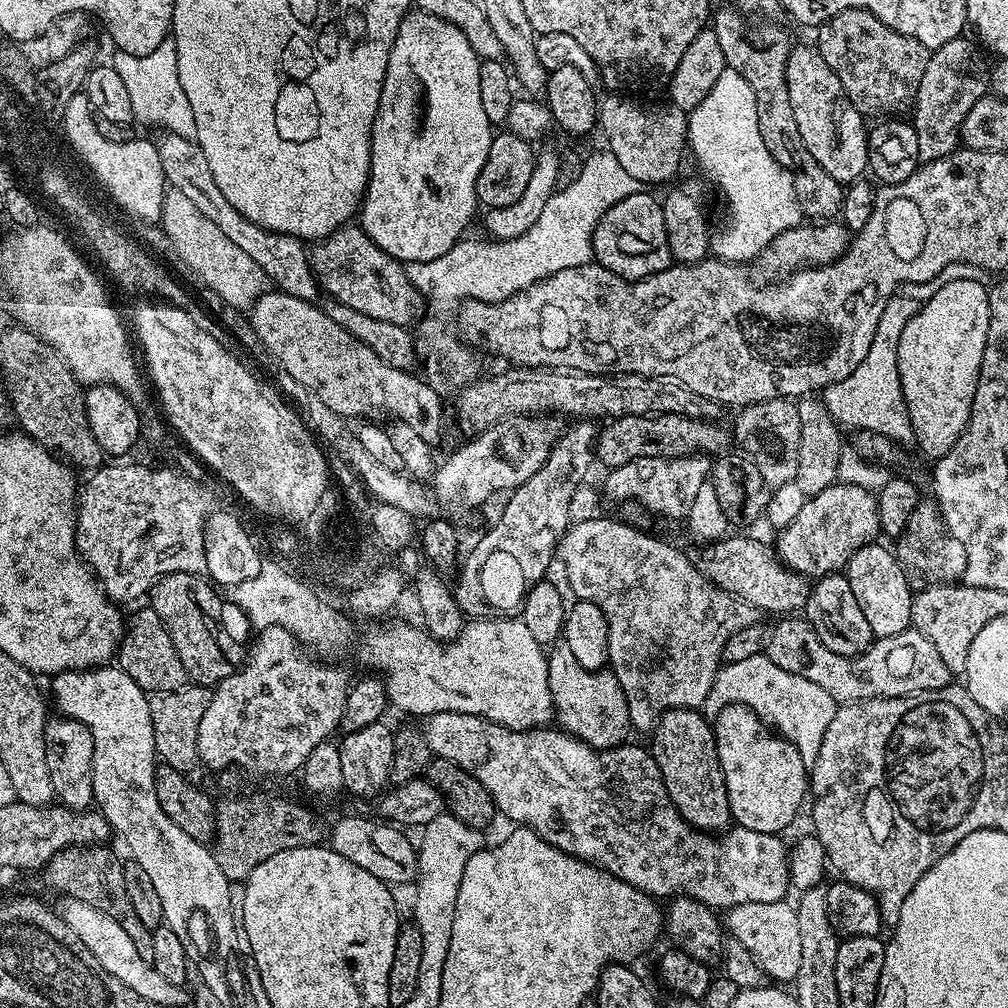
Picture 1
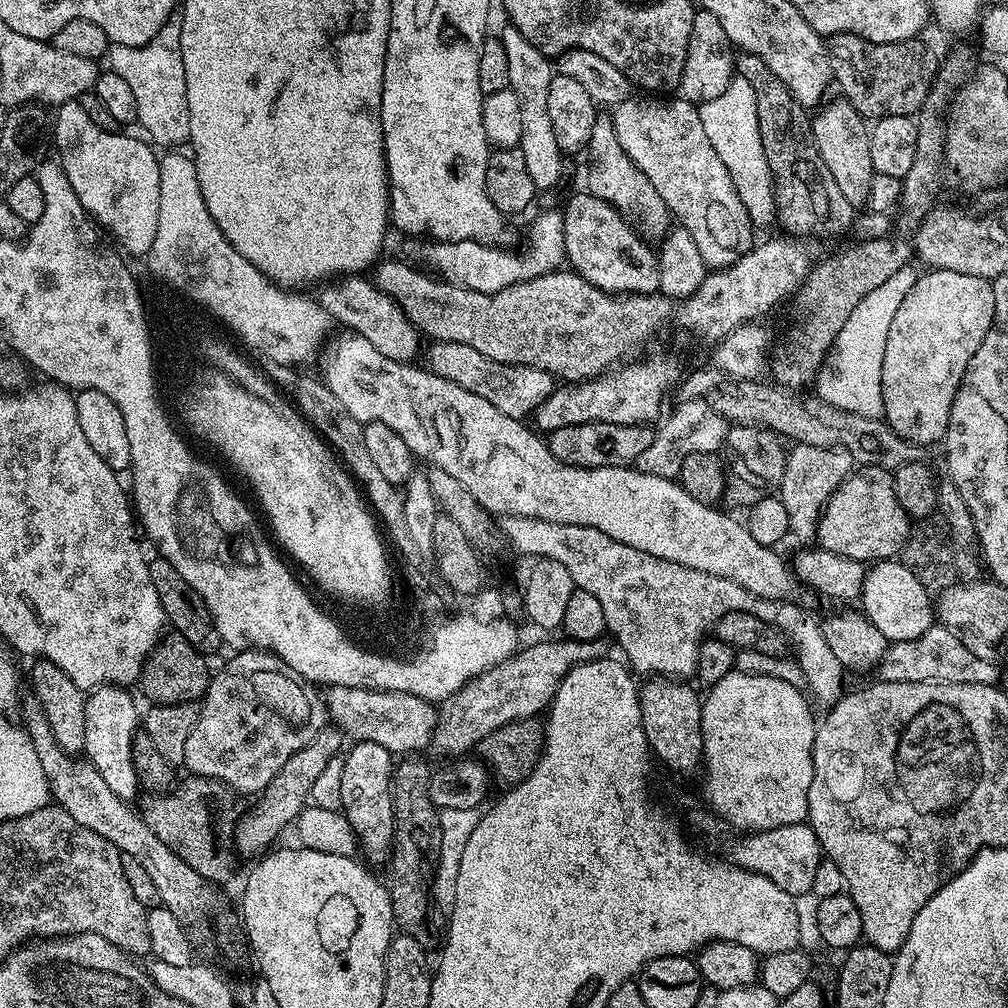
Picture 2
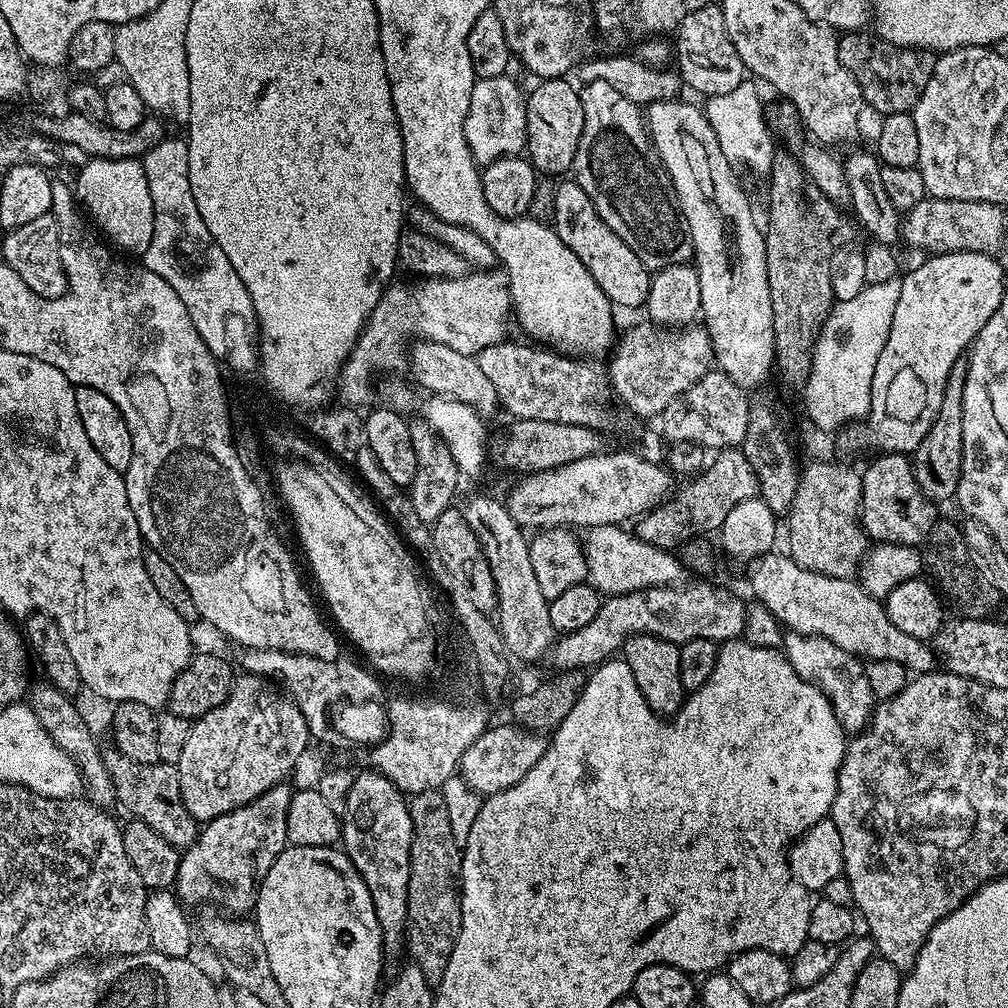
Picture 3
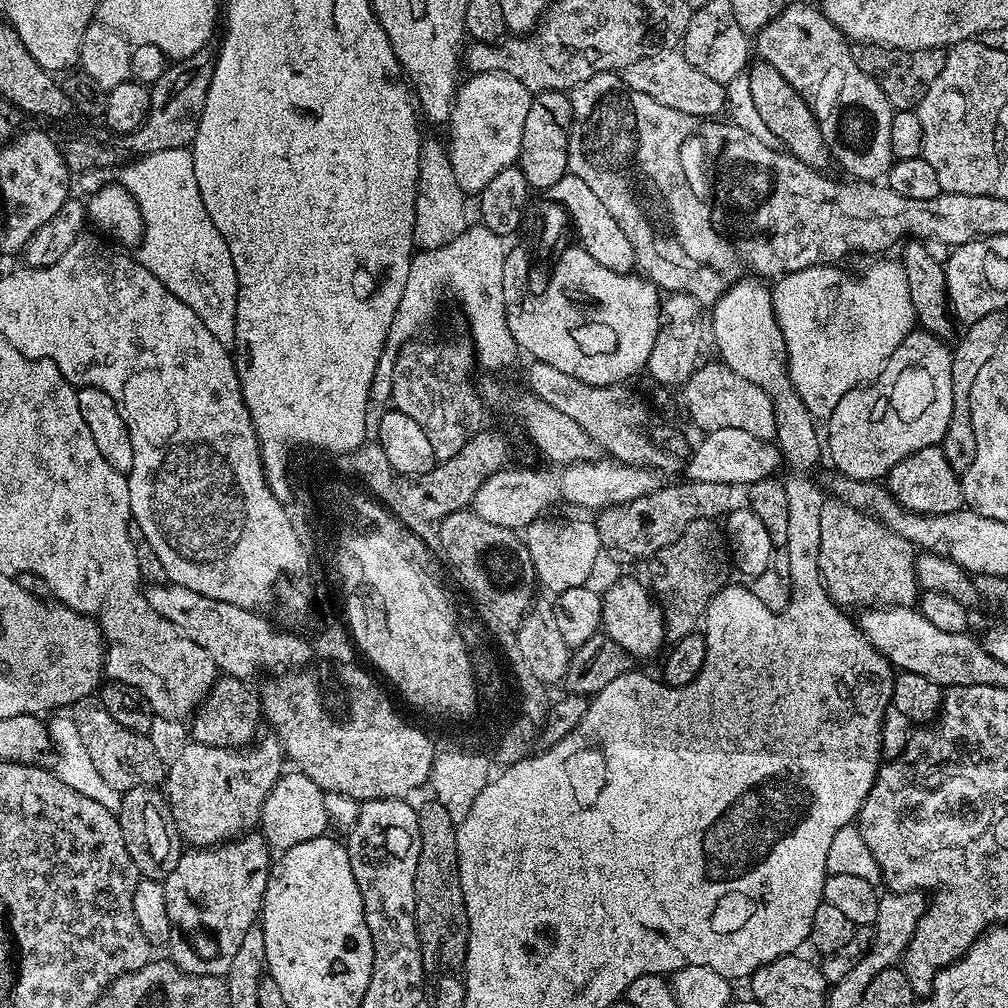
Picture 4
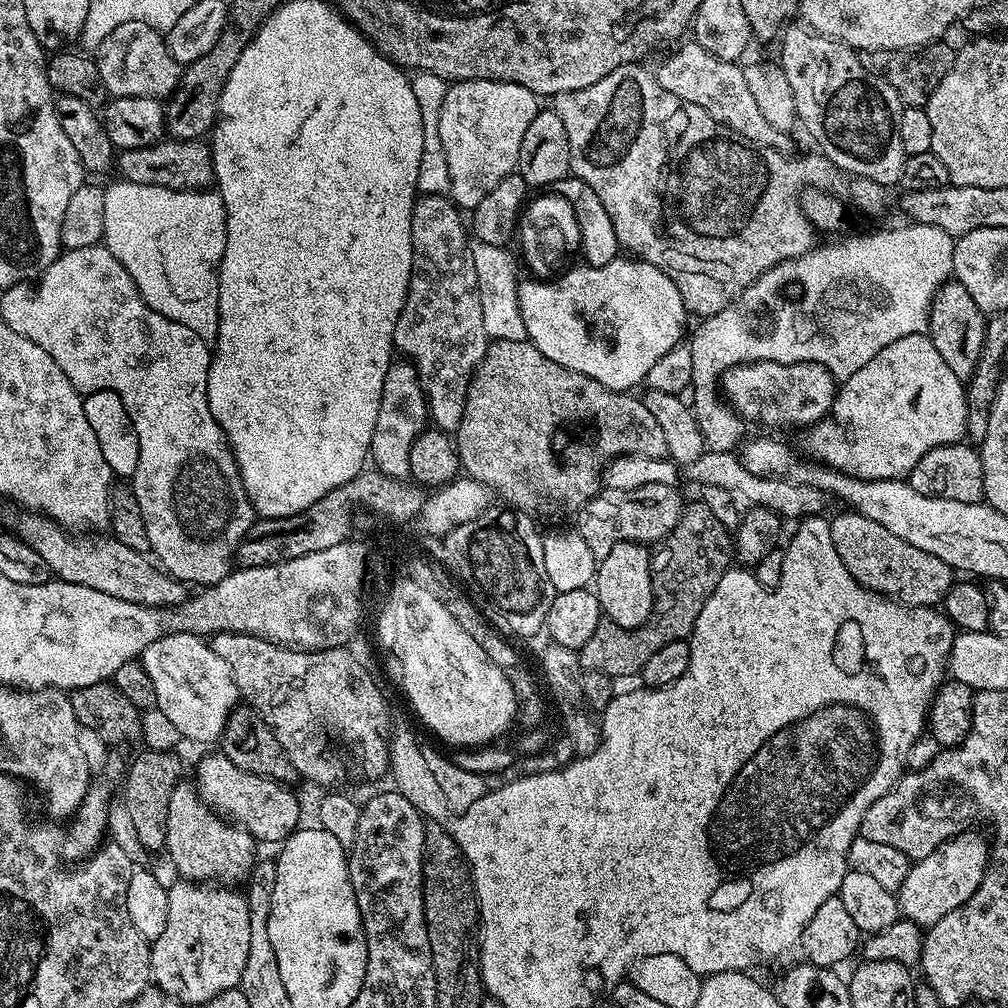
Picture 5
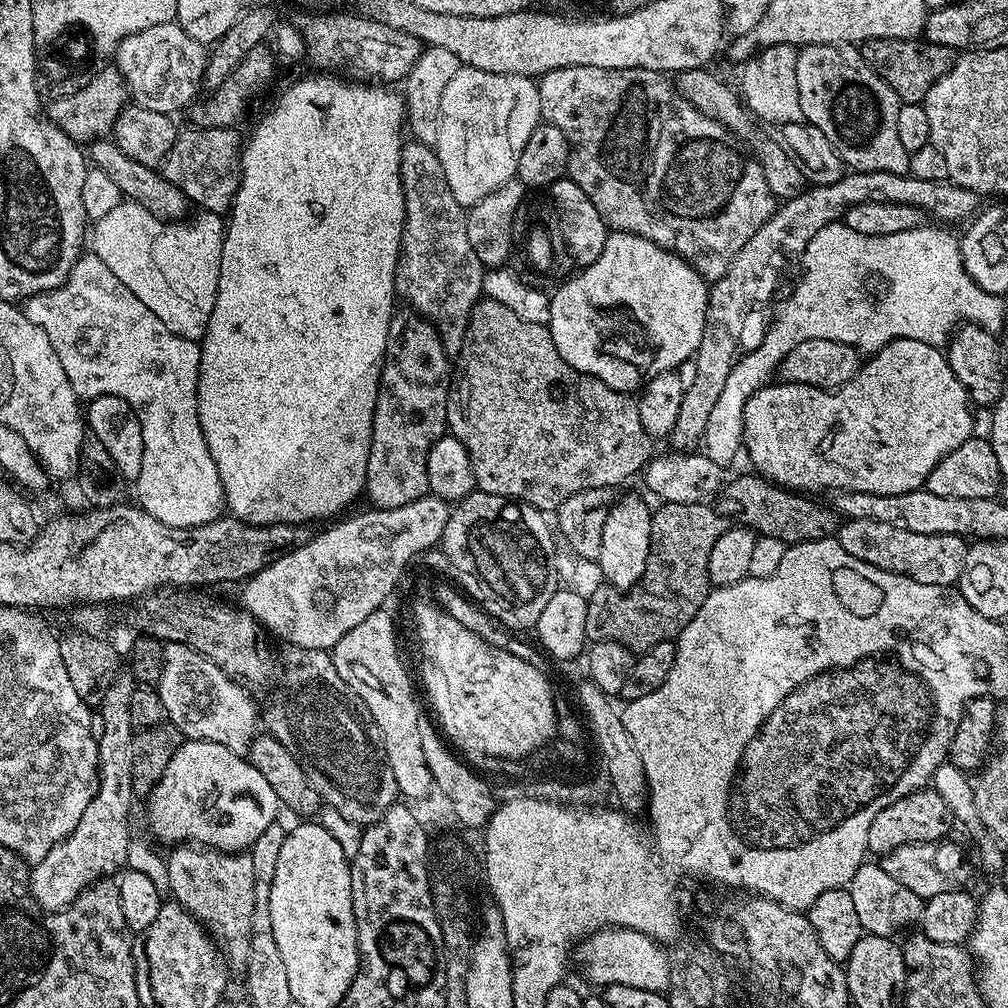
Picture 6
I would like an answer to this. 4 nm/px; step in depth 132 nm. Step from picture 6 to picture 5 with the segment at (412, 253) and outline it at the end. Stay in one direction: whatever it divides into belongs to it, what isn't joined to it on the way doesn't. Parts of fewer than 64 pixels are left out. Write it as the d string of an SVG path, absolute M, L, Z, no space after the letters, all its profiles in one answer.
M421 195L412 208L412 273L406 302L394 326L392 347L415 366L428 403L431 423L441 432L455 433L462 422L468 384L486 354L490 339L483 325L482 300L470 249L470 236L461 209L447 195Z

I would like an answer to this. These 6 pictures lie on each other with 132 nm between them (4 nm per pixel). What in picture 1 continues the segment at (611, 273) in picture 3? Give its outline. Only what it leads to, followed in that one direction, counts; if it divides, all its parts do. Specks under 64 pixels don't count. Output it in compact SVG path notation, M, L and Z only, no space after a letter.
M651 191L635 192L630 194L630 198L622 198L622 202L610 206L610 210L606 210L606 214L602 214L602 218L596 223L592 235L592 254L595 263L627 280L641 280L653 276L672 267L674 263L670 254L670 242L666 242L666 218L662 214L662 203L648 192Z

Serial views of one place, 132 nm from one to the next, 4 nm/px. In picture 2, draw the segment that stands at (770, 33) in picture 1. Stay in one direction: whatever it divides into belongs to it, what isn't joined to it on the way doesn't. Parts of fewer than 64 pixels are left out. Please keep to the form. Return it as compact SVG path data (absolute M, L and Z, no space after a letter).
M740 52L734 60L735 75L746 78L754 90L754 103L758 106L758 134L762 138L762 150L766 150L766 162L770 166L774 198L776 199L776 220L785 233L793 237L836 236L853 227L858 215L857 209L838 190L818 146L814 146L812 121L809 109L802 107L790 94L786 82L749 52Z

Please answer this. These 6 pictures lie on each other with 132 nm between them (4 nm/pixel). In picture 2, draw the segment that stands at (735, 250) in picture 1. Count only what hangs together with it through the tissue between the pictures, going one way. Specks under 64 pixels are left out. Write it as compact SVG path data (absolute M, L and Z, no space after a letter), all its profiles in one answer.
M733 75L730 86L726 86L718 98L710 98L710 102L699 105L699 109L706 138L710 138L710 146L714 146L718 158L722 158L734 182L734 190L738 190L738 198L742 198L742 206L746 206L746 214L753 225L760 229L773 223L776 220L774 186L770 166L766 162L766 150L762 150L762 138L758 134L758 106L754 103L750 82Z

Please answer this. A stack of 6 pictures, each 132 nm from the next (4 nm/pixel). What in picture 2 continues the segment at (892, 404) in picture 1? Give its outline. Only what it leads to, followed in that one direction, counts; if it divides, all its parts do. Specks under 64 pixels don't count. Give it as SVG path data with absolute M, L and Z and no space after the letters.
M909 266L898 270L898 274L886 278L878 290L870 290L846 318L846 326L838 330L838 338L832 351L824 359L819 374L814 381L815 395L821 400L838 406L838 410L850 410L850 414L862 414L862 418L881 419L884 415L882 402L882 354L886 354L886 334L890 334L890 321L898 310L898 305L910 294L918 275L917 269Z

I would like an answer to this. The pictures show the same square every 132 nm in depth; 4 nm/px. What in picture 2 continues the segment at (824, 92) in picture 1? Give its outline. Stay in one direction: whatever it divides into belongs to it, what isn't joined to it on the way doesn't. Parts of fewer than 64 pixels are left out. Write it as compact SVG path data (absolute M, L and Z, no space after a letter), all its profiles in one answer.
M843 98L831 100L817 107L811 117L814 146L818 146L818 154L822 154L822 162L826 162L826 170L830 170L834 183L838 185L838 190L842 190L846 202L860 210L868 203L870 178L873 173L868 137L870 128L865 117L856 113L851 102Z

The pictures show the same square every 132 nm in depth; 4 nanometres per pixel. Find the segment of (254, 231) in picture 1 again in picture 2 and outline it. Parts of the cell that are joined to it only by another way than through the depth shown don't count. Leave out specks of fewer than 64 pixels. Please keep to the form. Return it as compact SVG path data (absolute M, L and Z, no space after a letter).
M355 276L342 278L323 285L319 289L317 303L326 310L337 325L341 324L351 333L359 334L378 350L378 354L386 354L386 358L394 358L401 362L415 361L415 356L421 355L420 340L422 333L406 318L406 314L393 300L375 283L365 277Z

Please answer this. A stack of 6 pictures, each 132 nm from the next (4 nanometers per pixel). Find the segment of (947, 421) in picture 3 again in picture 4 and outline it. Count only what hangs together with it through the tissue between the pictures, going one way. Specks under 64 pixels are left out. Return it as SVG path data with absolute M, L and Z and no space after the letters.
M988 312L980 316L964 332L964 337L957 342L956 348L951 349L950 362L950 390L954 394L954 410L950 414L950 426L946 426L944 439L940 441L939 448L946 454L946 462L957 474L970 470L974 463L974 450L978 446L974 443L974 422L970 419L970 390L974 386L974 378L978 378L982 366L994 358L996 347L1002 342L1006 334L1004 316L1000 312Z

